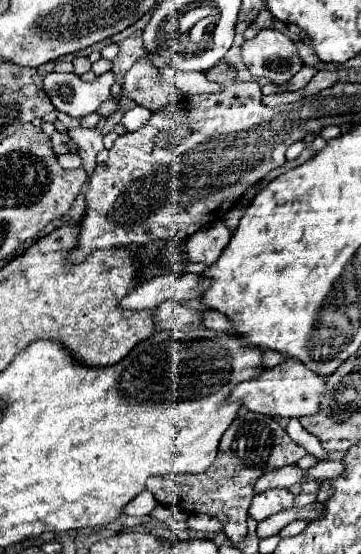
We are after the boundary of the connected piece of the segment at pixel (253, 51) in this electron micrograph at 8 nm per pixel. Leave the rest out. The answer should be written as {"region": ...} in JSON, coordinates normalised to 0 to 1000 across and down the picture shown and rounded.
{"region":[[[740,51],[668,83],[668,108],[701,137],[740,141],[756,152],[806,144],[839,119],[812,72],[773,54]]]}

